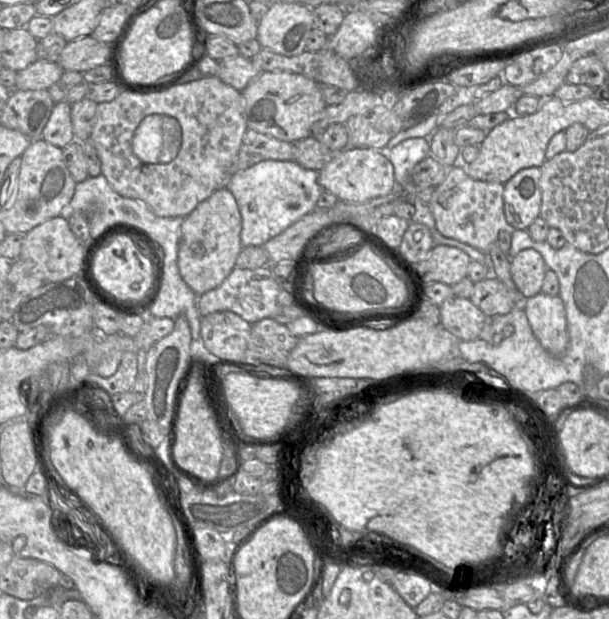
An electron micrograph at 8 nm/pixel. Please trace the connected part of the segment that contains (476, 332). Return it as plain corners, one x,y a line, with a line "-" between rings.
453,296
440,309
441,325
461,341
479,338
486,315
470,299

